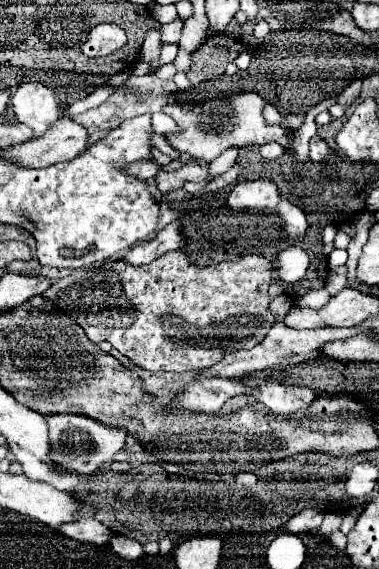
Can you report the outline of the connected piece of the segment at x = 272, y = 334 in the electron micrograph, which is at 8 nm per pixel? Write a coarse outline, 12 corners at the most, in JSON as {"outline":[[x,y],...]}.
{"outline":[[290,297],[272,299],[276,321],[253,349],[233,351],[193,381],[237,379],[317,357],[351,329],[289,329]]}

